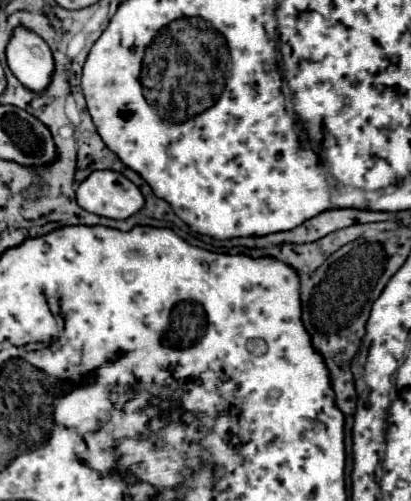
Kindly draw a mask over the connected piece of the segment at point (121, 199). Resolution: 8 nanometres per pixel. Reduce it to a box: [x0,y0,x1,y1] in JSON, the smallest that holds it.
[77,171,145,219]

